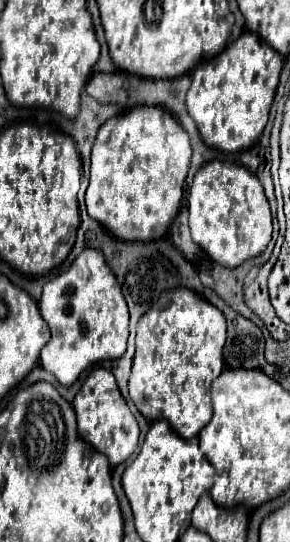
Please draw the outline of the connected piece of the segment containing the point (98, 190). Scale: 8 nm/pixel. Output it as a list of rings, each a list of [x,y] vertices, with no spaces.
[[[137,105],[123,115],[107,119],[91,153],[91,183],[87,187],[87,213],[121,241],[155,241],[169,233],[183,199],[183,183],[189,171],[191,143],[181,123],[163,107]]]

